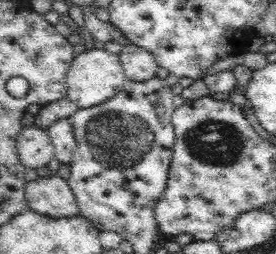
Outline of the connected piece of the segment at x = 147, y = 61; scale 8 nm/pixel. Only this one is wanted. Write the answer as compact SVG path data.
M130 44L123 47L118 55L127 79L141 82L155 76L158 64L149 51Z

